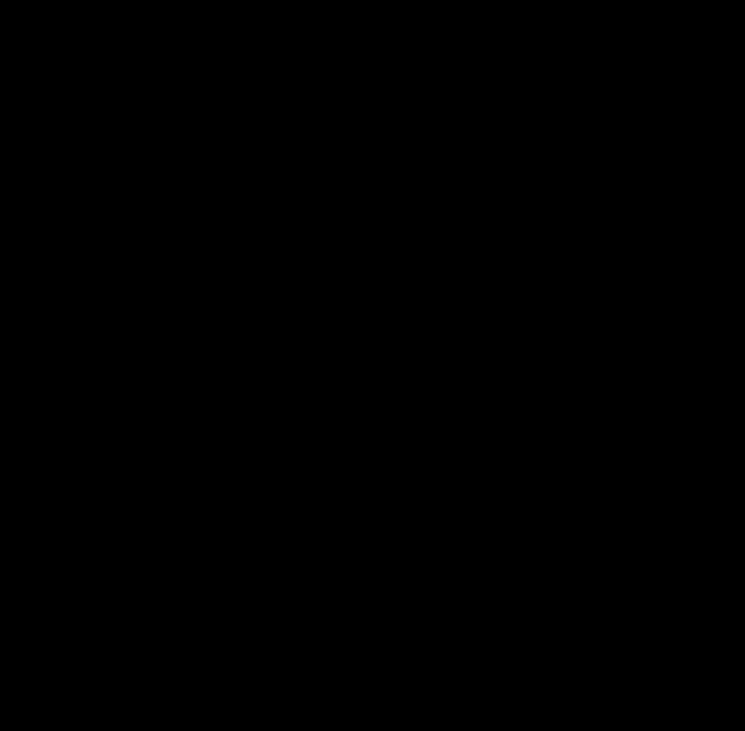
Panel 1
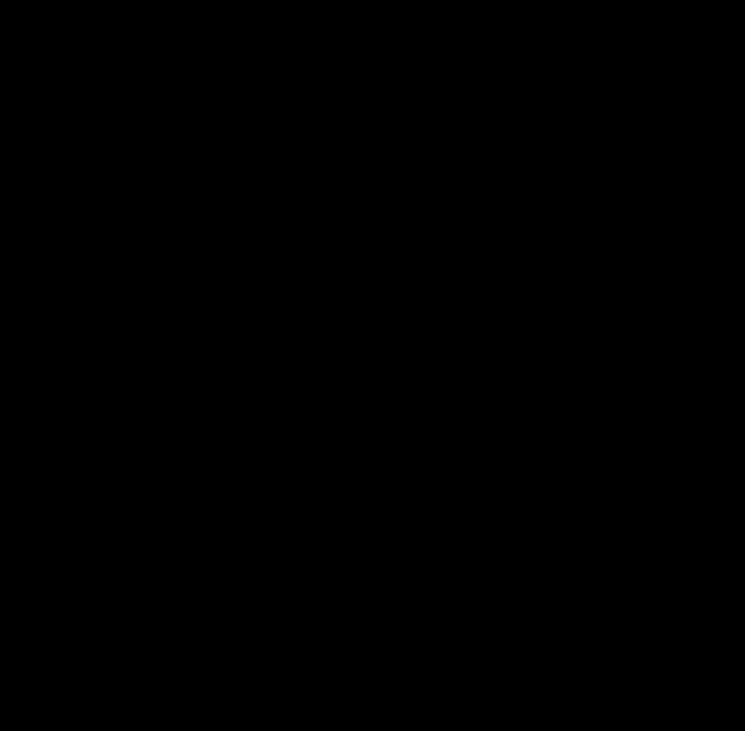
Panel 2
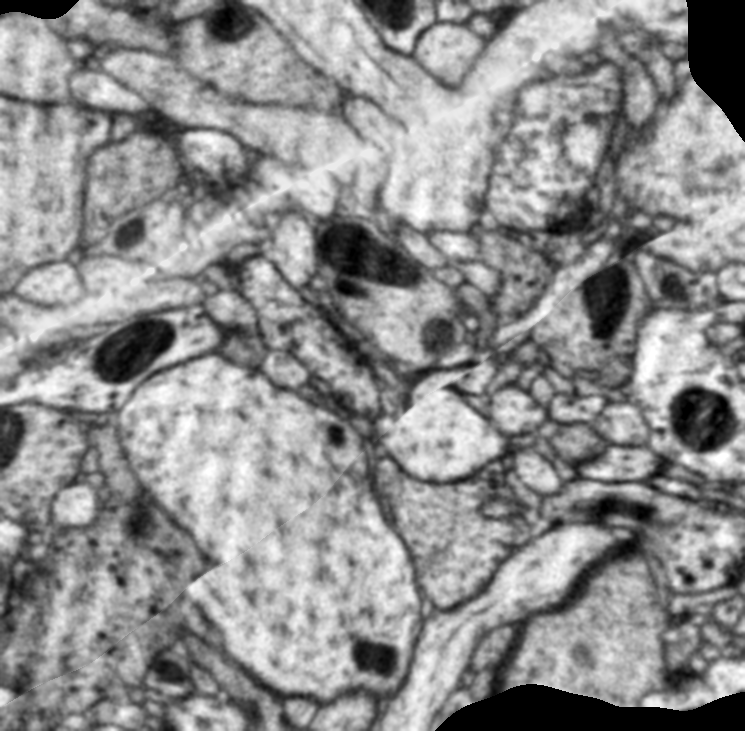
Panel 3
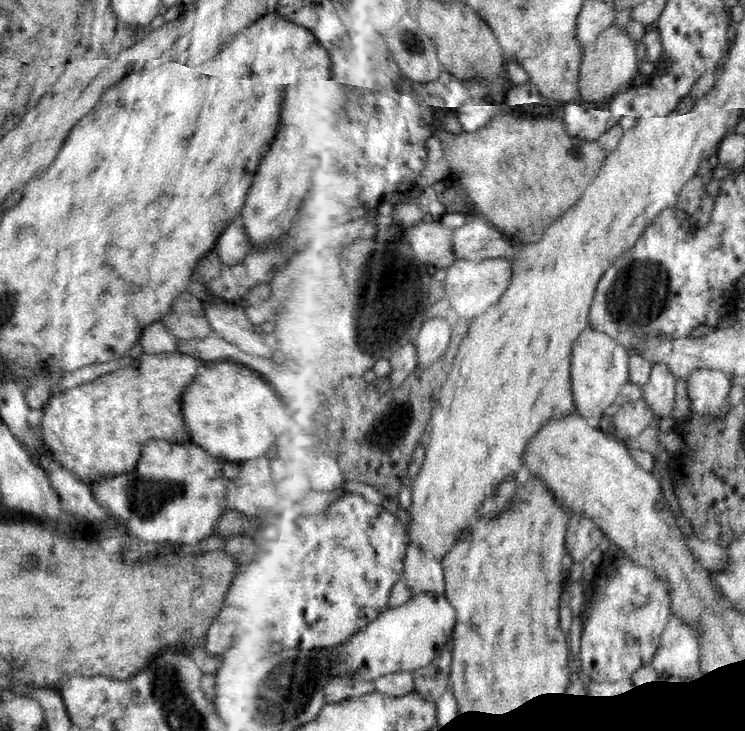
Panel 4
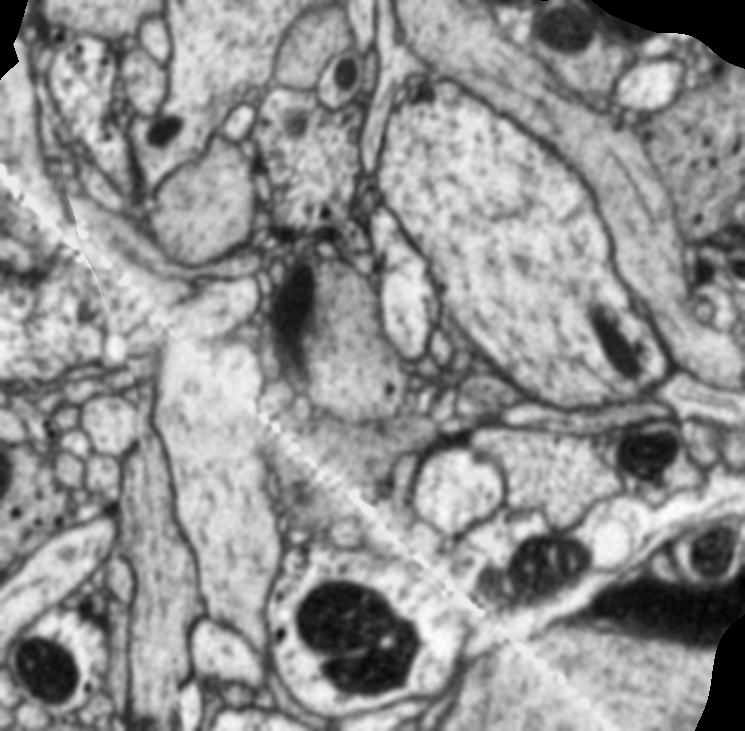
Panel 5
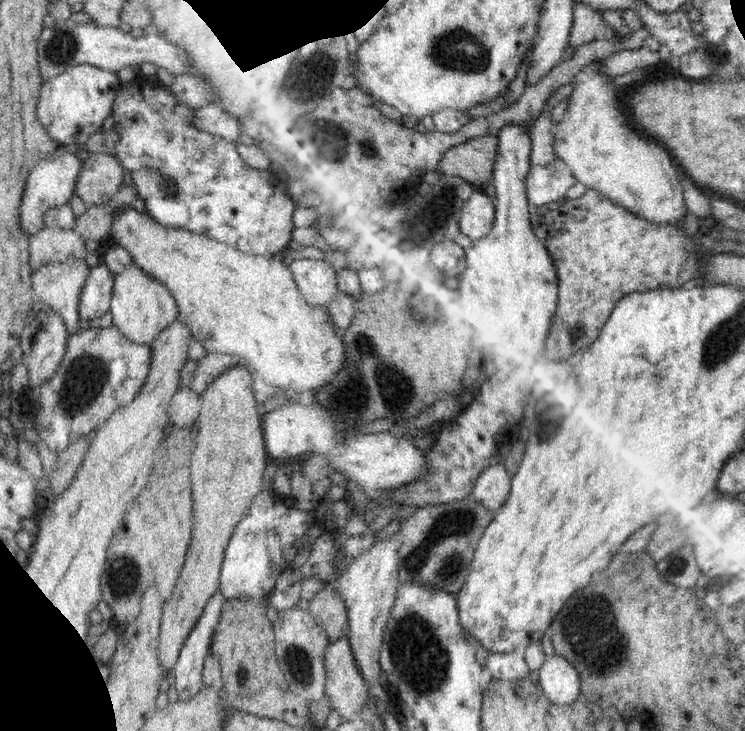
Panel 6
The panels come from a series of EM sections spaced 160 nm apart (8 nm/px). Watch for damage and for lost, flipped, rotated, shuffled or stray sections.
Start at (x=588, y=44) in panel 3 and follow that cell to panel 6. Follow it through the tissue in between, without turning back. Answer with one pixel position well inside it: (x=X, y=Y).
(x=98, y=177)

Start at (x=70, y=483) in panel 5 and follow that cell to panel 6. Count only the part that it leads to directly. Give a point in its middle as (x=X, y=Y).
(x=43, y=340)

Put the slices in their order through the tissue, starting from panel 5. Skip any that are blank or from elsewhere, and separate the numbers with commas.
5, 4, 3, 6

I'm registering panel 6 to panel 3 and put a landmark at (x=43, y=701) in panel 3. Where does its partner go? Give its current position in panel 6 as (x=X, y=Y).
(x=729, y=676)

